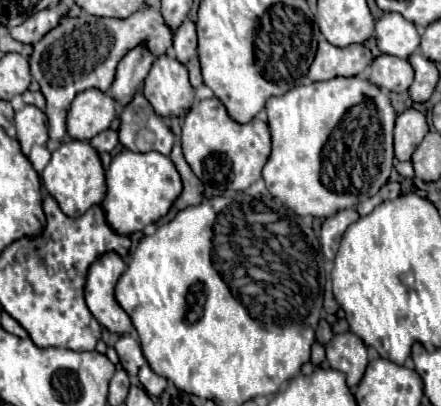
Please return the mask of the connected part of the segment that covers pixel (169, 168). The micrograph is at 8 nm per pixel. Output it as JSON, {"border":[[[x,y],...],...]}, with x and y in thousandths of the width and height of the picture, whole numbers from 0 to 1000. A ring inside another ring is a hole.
{"border":[[[277,369],[263,379],[240,424],[240,453],[245,473],[236,483],[231,512],[240,522],[245,552],[272,576],[299,576],[354,547],[385,517],[390,498],[413,473],[413,443],[395,399],[354,369],[327,379]]]}

